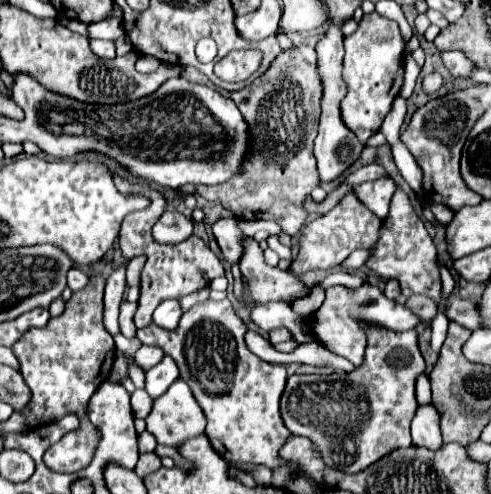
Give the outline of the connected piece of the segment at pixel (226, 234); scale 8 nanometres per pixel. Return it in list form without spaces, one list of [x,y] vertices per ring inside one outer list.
[[[233,216],[217,220],[213,224],[213,234],[221,246],[225,260],[231,264],[237,264],[243,256],[243,240],[247,238],[239,228],[239,220]]]

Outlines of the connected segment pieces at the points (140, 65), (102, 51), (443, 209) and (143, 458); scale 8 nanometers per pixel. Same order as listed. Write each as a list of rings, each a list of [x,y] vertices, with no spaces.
[[[141,56],[135,64],[137,64],[137,66],[135,66],[137,72],[141,72],[141,74],[149,74],[149,72],[155,72],[155,70],[159,68],[161,62],[155,60],[155,58],[151,58],[151,56]]]
[[[89,40],[91,52],[95,52],[99,58],[115,58],[115,46],[107,40]]]
[[[429,204],[429,210],[435,214],[435,218],[447,226],[451,222],[451,216],[453,216],[453,210],[449,210],[447,206],[441,206],[441,204]]]
[[[149,452],[149,454],[141,454],[141,456],[139,456],[139,462],[137,462],[137,466],[135,466],[135,472],[143,478],[143,476],[147,476],[149,472],[159,470],[159,468],[161,468],[159,456],[157,456],[155,452]]]

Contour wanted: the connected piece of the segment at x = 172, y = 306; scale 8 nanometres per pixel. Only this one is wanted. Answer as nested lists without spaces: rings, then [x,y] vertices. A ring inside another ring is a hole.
[[[171,298],[171,300],[163,300],[155,314],[153,314],[153,322],[161,328],[167,328],[167,330],[173,330],[177,324],[179,324],[179,318],[181,318],[183,310],[181,310],[181,304],[179,300]]]

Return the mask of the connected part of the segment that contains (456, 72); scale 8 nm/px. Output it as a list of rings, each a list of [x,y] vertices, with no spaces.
[[[455,50],[441,52],[441,58],[445,68],[453,74],[453,78],[465,78],[465,80],[471,78],[475,66],[471,64],[471,60],[467,60],[467,56],[463,56],[463,52],[455,52]]]

